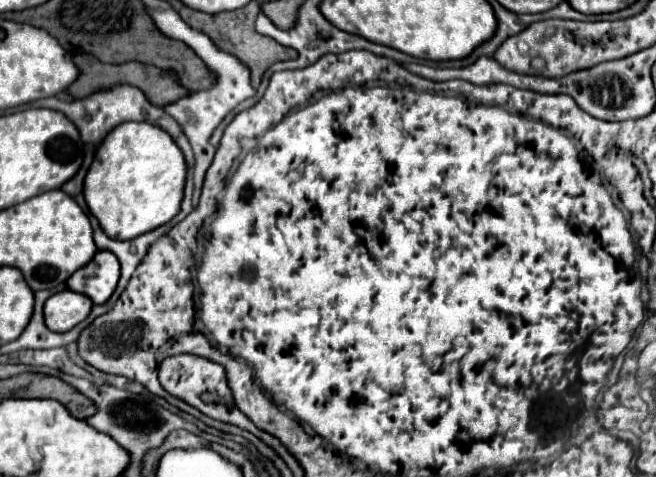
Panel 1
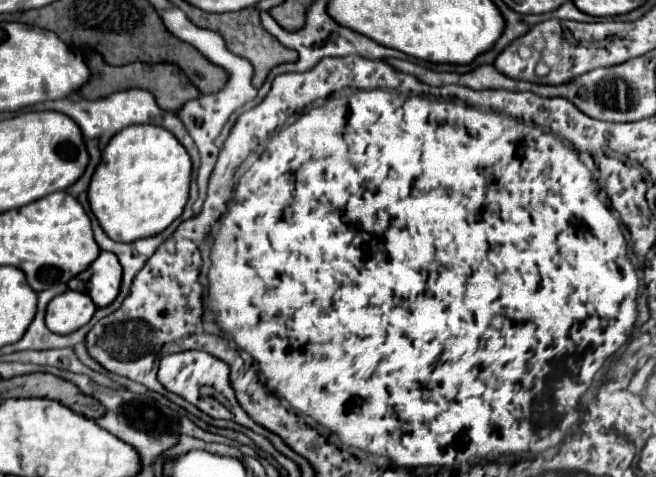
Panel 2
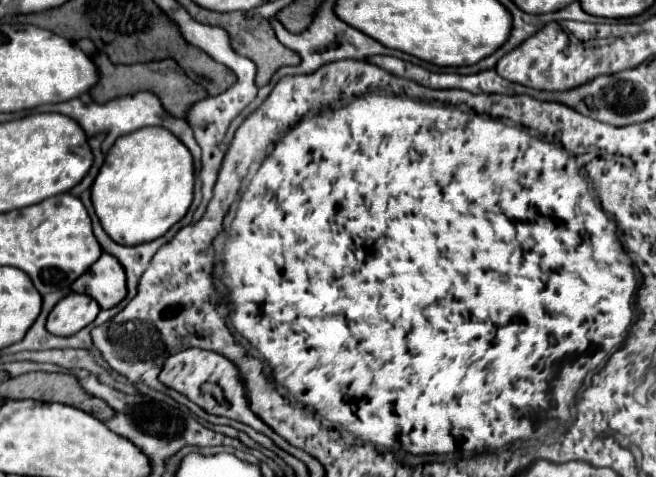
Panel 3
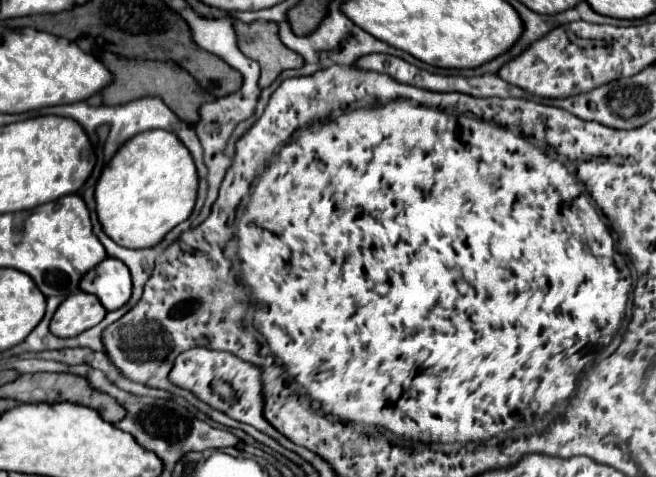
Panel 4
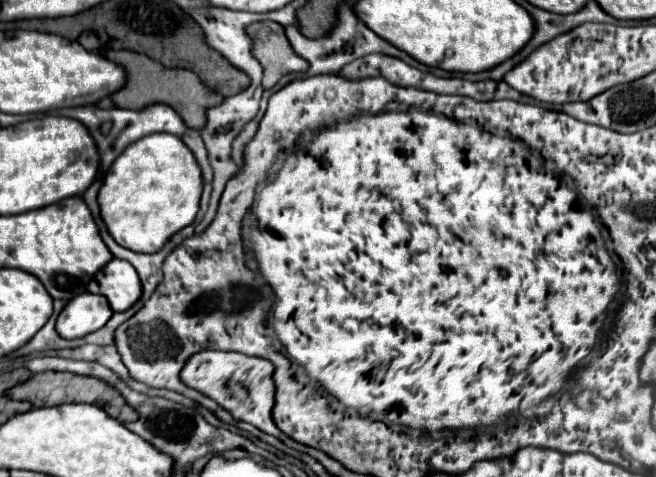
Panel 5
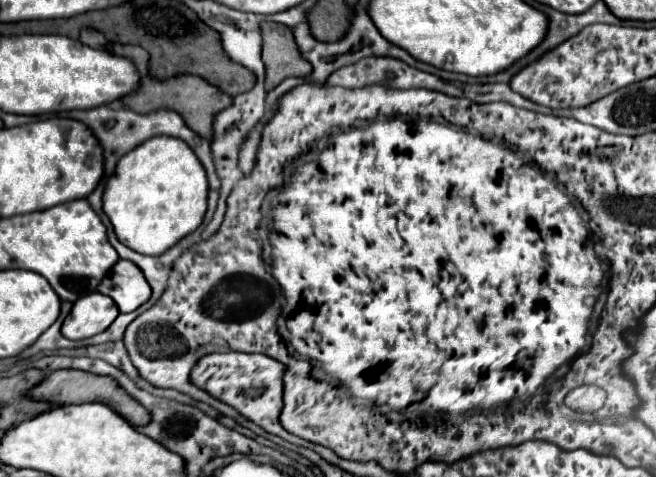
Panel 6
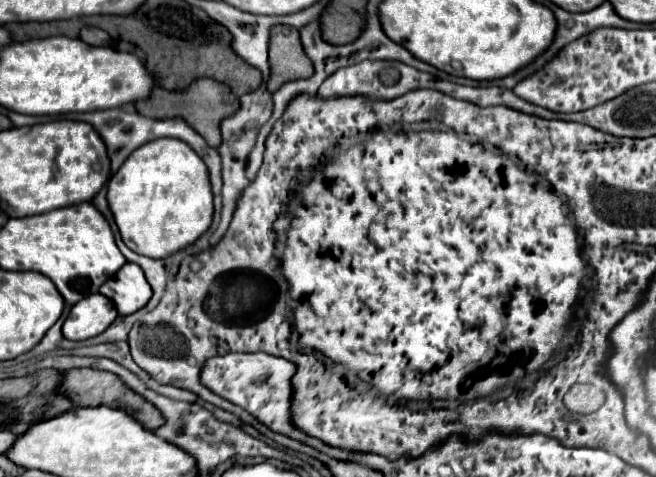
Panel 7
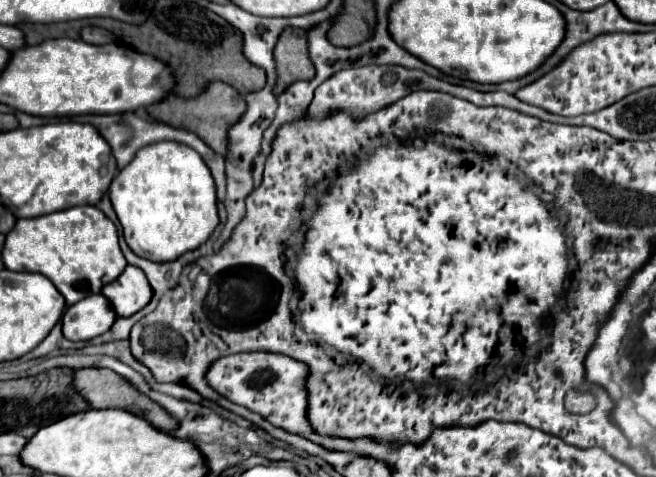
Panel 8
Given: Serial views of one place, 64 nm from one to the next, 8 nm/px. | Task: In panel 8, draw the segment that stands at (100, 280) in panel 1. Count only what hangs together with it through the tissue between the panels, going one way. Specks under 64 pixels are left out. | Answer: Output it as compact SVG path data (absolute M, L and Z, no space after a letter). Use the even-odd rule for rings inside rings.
M126 266L126 270L112 284L102 288L102 294L112 302L116 316L126 318L150 302L152 288L148 288L148 280L140 268Z

